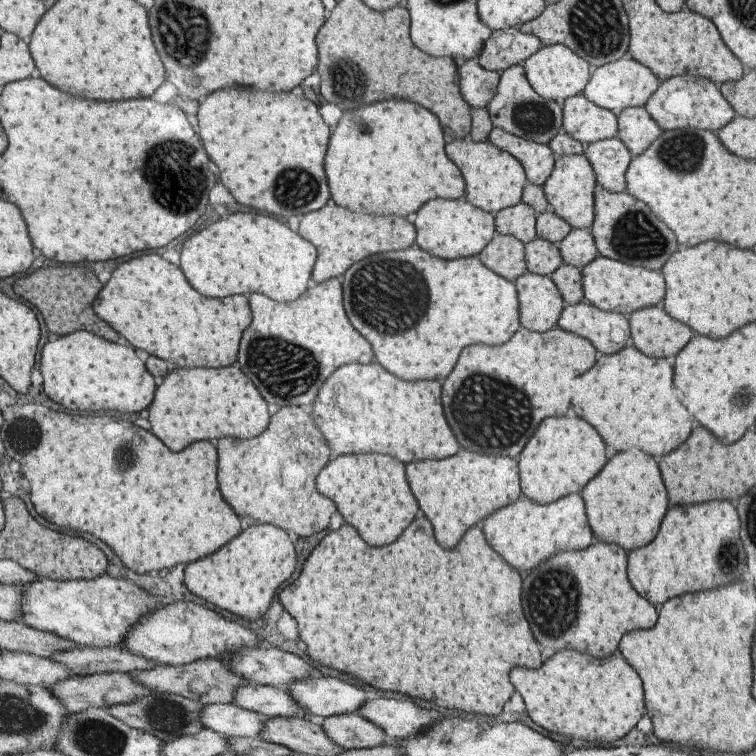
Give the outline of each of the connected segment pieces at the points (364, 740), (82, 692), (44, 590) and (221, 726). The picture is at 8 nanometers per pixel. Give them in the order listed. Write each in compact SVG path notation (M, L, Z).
M344 713L318 719L326 736L345 749L372 748L386 744L382 728L374 726L360 714Z
M112 672L98 673L95 675L79 676L72 675L63 682L56 682L49 687L52 696L56 696L64 708L69 712L82 712L82 710L90 710L90 708L108 709L112 704L128 704L134 702L136 698L142 698L146 694L154 693L148 688L142 688L142 684L138 684L128 673Z
M108 573L94 580L53 581L51 578L41 577L23 588L20 621L36 630L51 632L64 640L71 640L77 647L104 648L124 642L124 638L128 636L128 632L131 632L131 627L140 619L140 616L152 612L158 604L155 593L141 589L134 577L126 580L113 578Z
M232 703L208 704L200 712L200 722L205 729L227 737L251 737L254 739L262 730L267 716L248 712Z

